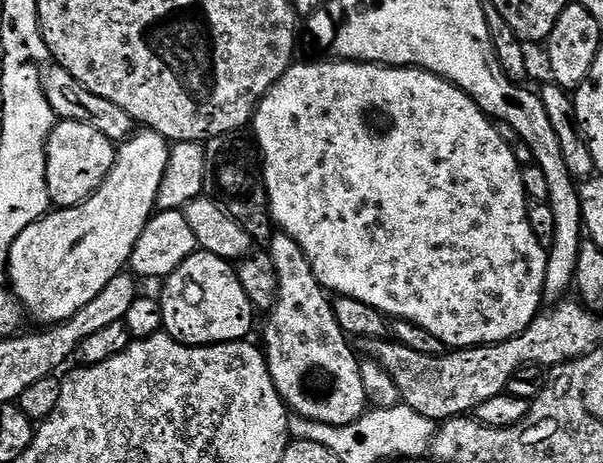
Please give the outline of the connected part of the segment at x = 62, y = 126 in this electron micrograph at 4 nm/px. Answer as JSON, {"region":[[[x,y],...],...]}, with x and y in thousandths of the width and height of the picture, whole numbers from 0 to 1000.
{"region":[[[93,261],[78,296],[78,404],[86,447],[126,445],[164,408],[191,352],[192,322],[192,309],[167,294],[161,276],[148,276],[148,268]]]}

